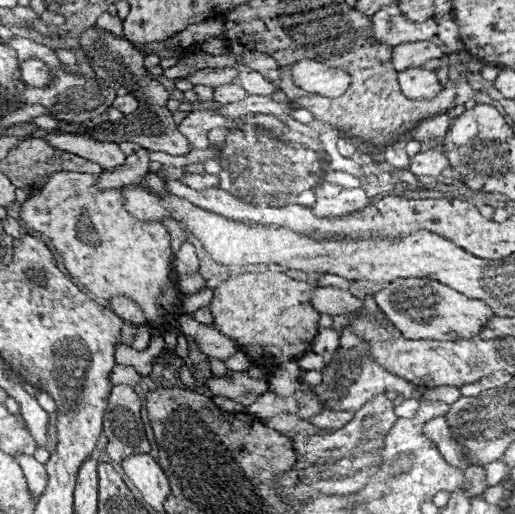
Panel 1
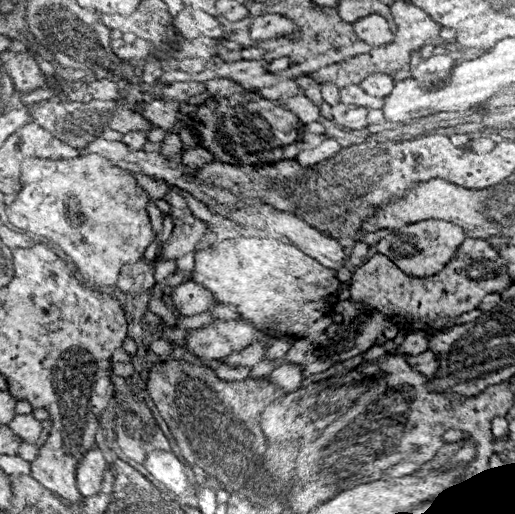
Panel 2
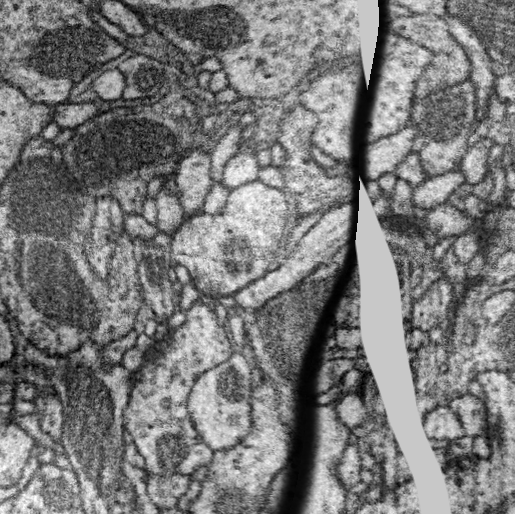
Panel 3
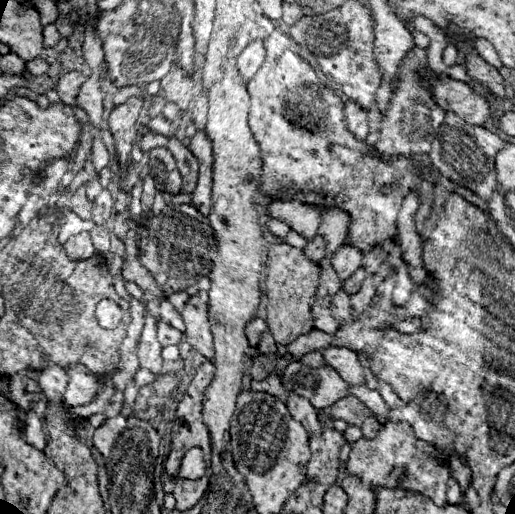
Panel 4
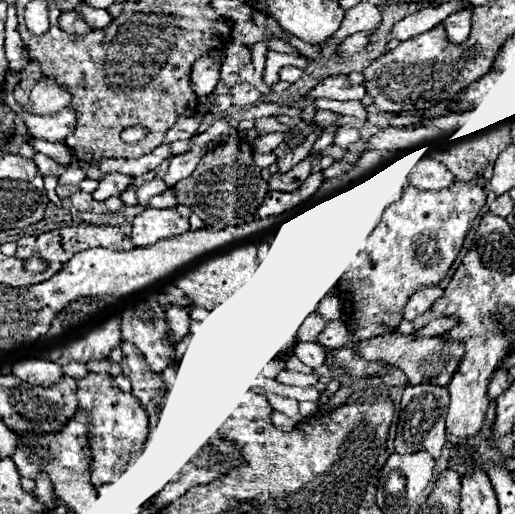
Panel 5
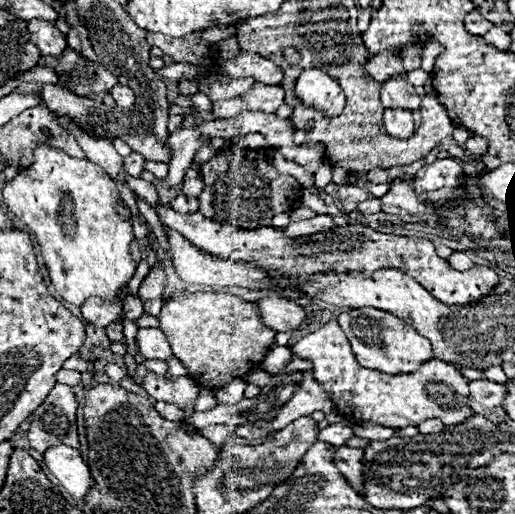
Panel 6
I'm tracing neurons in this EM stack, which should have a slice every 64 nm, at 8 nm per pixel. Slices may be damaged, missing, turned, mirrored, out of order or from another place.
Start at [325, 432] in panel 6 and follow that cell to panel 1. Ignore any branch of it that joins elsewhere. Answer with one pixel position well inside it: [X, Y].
[407, 409]

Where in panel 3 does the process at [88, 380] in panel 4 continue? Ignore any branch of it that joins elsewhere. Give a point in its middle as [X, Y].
[441, 424]

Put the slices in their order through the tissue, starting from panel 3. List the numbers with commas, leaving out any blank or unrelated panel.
3, 2, 6, 1, 5, 4

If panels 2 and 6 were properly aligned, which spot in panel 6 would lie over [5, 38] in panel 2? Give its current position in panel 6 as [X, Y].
[44, 9]

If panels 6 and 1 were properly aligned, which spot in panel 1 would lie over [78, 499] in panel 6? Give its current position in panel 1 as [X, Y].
[156, 502]

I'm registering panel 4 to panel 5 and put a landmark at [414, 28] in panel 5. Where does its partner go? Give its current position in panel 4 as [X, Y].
[95, 39]

